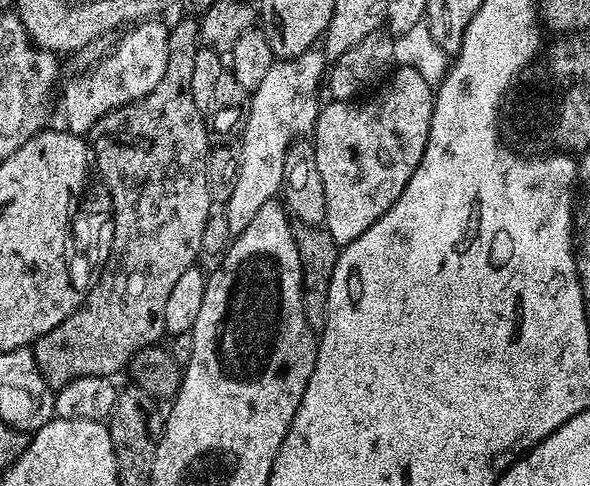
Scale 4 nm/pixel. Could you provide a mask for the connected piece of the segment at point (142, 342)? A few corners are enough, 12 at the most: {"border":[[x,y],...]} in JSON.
{"border":[[200,23],[145,98],[90,131],[112,250],[34,344],[53,391],[165,337],[202,251]]}

